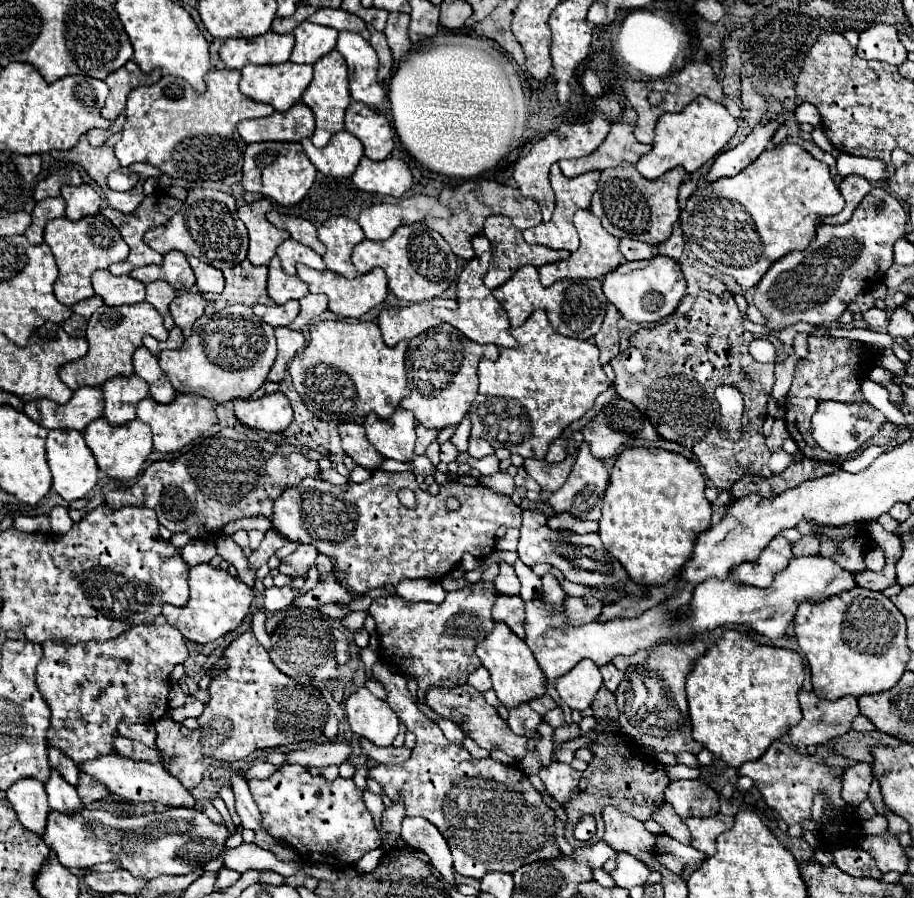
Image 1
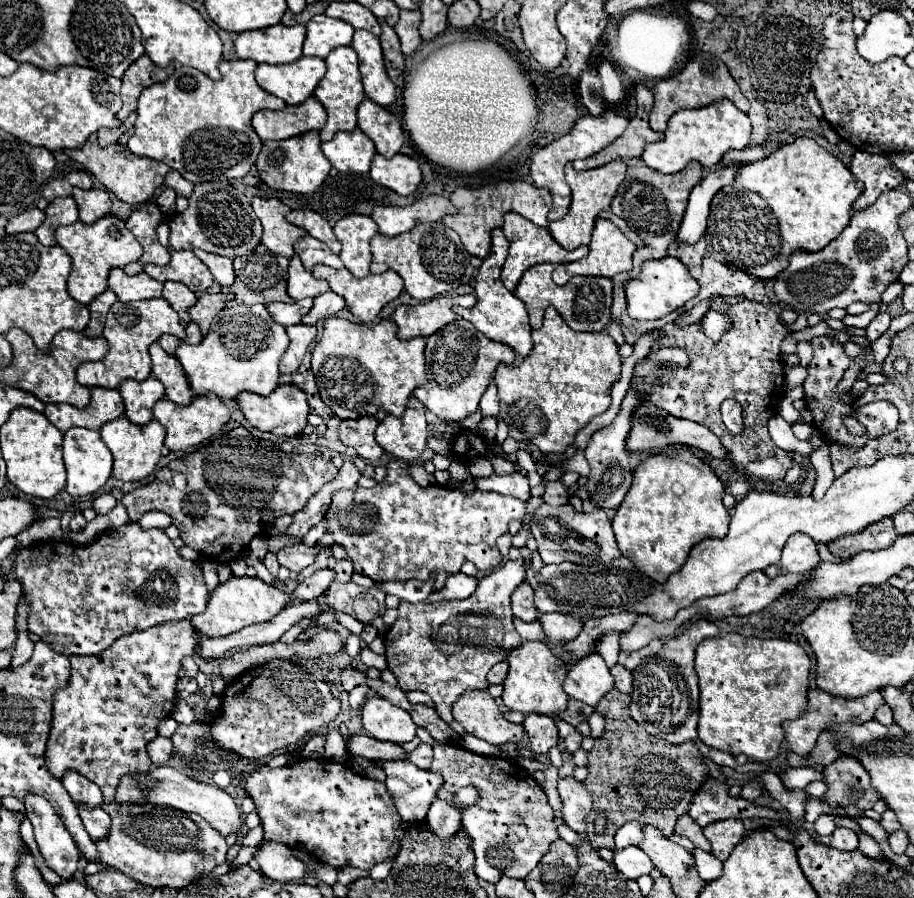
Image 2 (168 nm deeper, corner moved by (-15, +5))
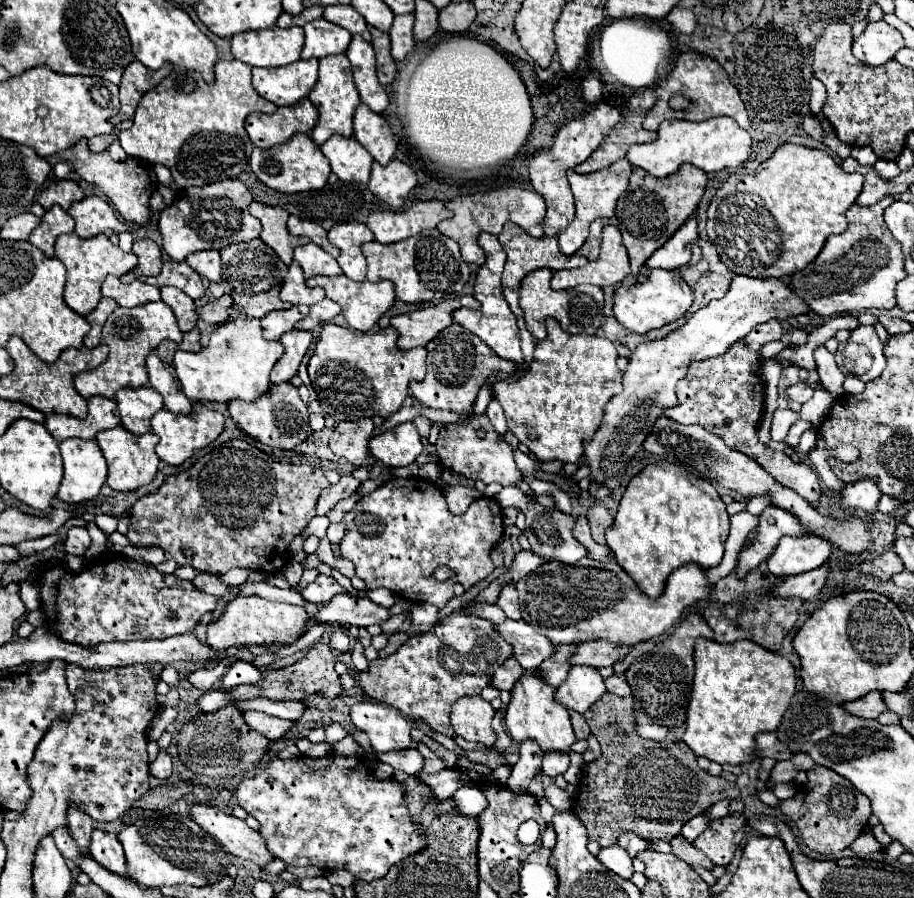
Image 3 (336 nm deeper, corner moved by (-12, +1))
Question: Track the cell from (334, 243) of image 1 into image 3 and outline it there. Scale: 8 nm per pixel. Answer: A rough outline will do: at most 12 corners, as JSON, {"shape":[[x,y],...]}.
{"shape":[[362,222],[328,232],[340,250],[338,264],[352,280],[366,280],[360,250],[374,234]]}

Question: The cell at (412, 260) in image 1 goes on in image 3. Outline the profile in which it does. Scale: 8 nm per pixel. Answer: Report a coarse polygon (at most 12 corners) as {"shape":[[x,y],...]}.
{"shape":[[438,230],[362,244],[368,280],[402,302],[438,302],[470,278]]}

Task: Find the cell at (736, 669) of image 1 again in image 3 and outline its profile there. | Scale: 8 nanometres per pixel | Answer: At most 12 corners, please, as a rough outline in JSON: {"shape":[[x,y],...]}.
{"shape":[[698,638],[684,742],[752,762],[796,692],[788,658]]}

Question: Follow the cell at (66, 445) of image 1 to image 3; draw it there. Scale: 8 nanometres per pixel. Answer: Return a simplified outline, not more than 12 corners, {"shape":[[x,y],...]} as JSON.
{"shape":[[94,440],[60,444],[64,478],[56,498],[98,496],[106,460]]}

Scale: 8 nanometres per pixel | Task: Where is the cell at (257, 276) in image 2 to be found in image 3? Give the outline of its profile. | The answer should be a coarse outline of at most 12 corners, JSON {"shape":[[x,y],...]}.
{"shape":[[260,238],[222,248],[232,318],[290,308],[278,296],[288,272]]}

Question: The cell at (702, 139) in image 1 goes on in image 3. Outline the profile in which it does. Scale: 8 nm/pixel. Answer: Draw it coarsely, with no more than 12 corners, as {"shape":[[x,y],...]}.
{"shape":[[728,116],[666,120],[630,146],[632,166],[664,178],[688,162],[738,168],[752,138]]}

